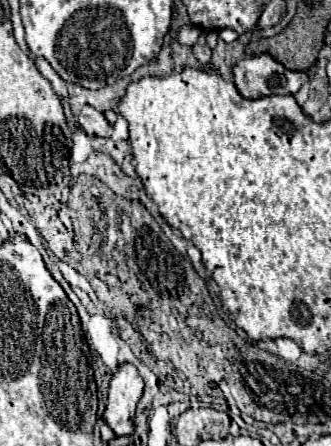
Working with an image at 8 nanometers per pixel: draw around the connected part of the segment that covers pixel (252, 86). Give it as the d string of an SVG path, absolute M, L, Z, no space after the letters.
M268 53L242 59L234 65L234 83L242 97L294 95L306 81L308 71L290 71Z

